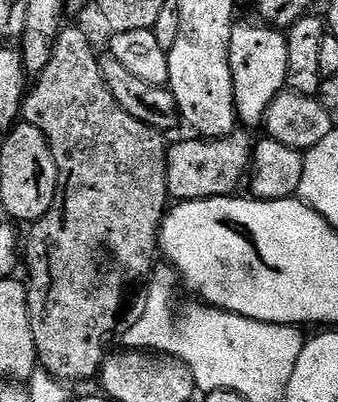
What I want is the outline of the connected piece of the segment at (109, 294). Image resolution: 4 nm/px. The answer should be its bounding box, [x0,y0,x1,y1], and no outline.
[22,25,169,383]

